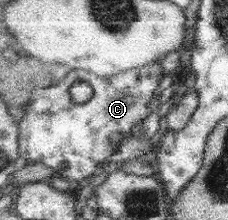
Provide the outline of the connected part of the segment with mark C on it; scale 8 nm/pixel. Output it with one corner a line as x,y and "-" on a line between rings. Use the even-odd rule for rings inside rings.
162,62
122,71
111,79
99,77
99,75
83,71
83,69
75,69
67,75
65,83
55,85
55,87
47,87
47,89
37,88
37,91
32,93
32,100
24,108
25,115
19,122
20,157
50,167
54,176
65,178
71,181
73,185
87,181
91,175
100,172
99,164
109,163
109,157
113,153
117,153
117,149
121,147
121,141
131,137
133,127
143,125
143,121
153,113
149,108
149,101
155,97
155,91
159,89
162,73
-
77,81
85,81
92,87
93,95
89,101
75,103
71,99
69,89

